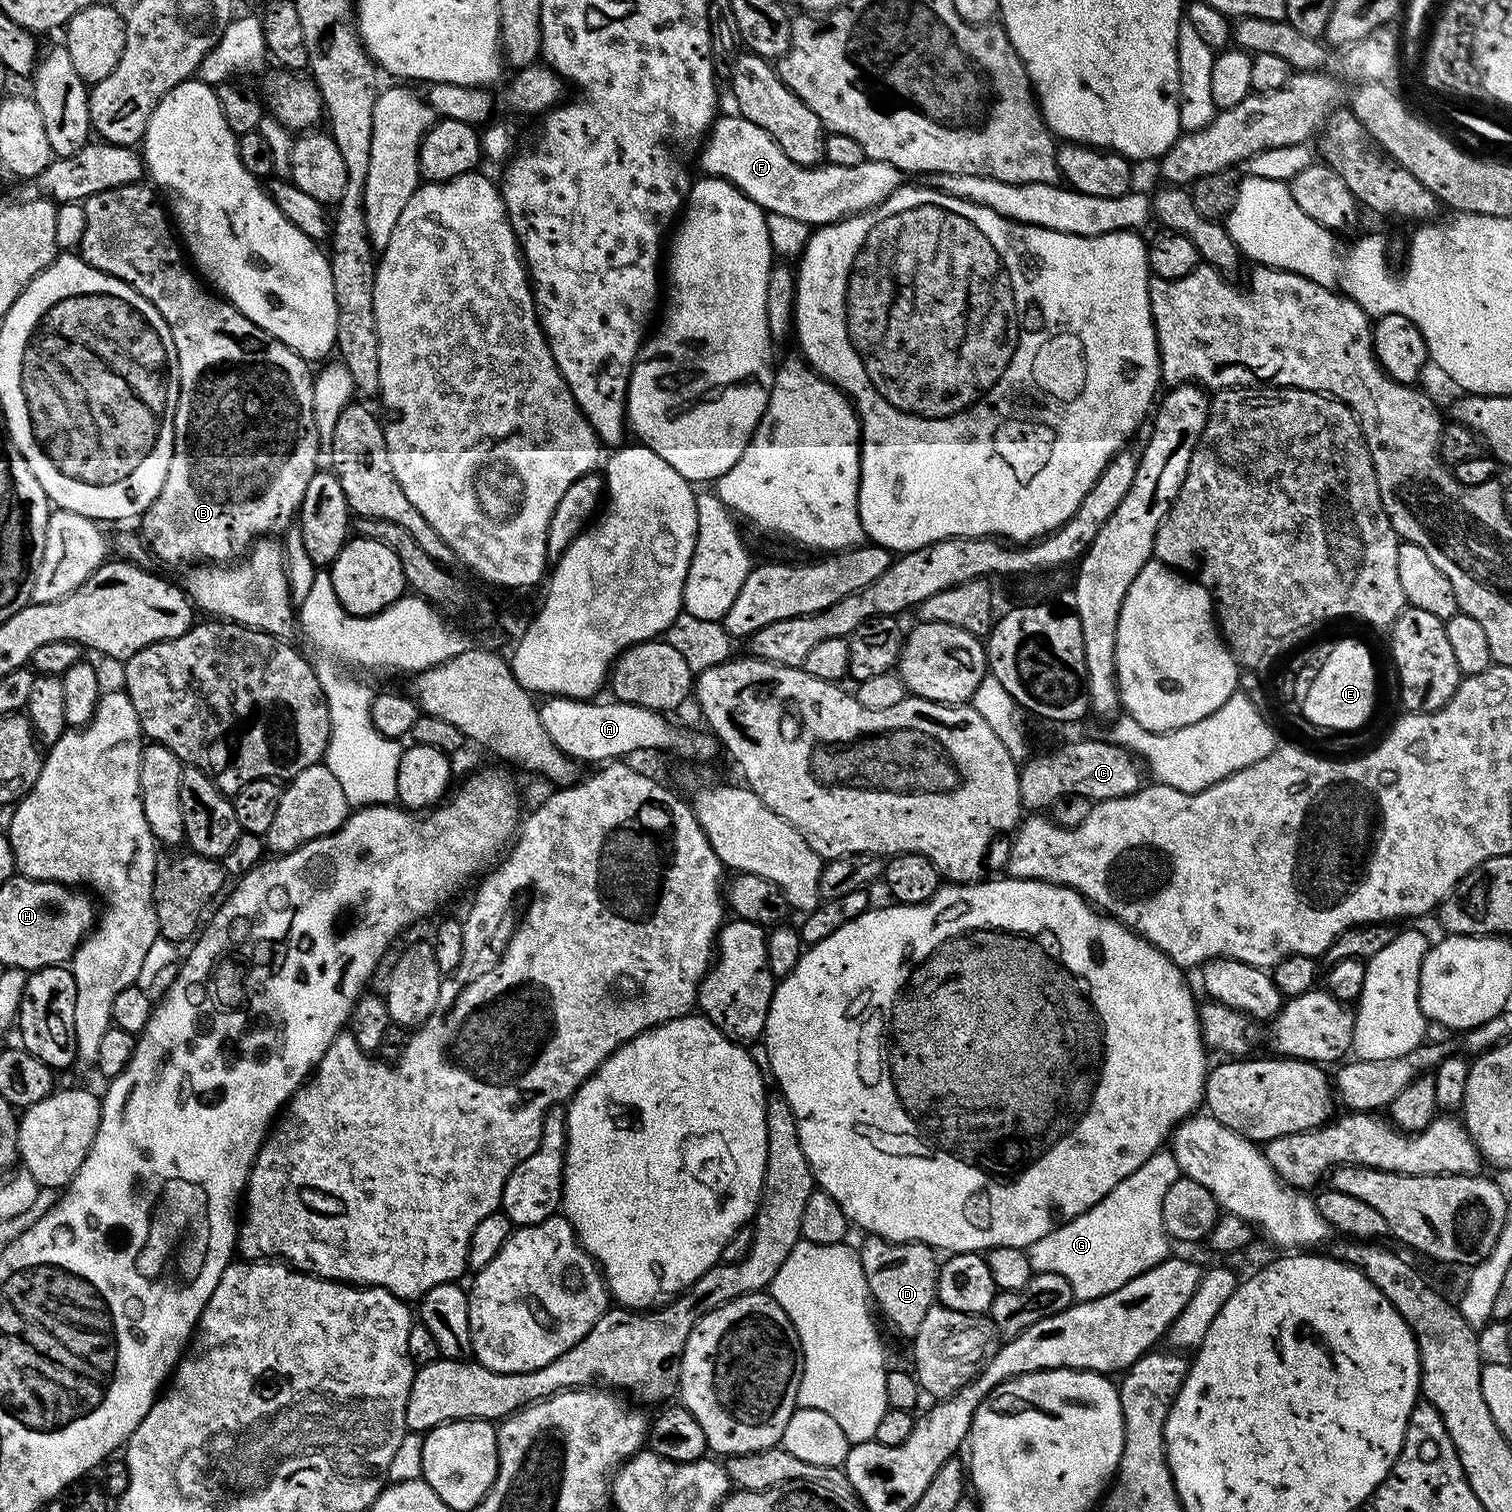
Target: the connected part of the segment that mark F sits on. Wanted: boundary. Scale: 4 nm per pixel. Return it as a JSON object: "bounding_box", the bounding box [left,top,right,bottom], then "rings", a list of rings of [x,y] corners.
{"bounding_box":[701,114,905,226],"rings":[[[739,114],[731,115],[721,115],[703,137],[701,173],[730,181],[765,213],[786,214],[786,218],[798,218],[798,222],[809,226],[837,224],[848,216],[876,208],[905,183],[905,173],[890,166],[890,162],[867,158],[858,166],[834,166],[827,162],[809,166],[790,162],[762,126],[754,126],[754,122]]]}

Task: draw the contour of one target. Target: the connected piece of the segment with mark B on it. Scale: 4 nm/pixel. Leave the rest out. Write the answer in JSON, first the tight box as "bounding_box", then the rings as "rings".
{"bounding_box":[78,182,318,566],"rings":[[[141,182],[118,186],[114,190],[102,190],[102,194],[94,194],[89,200],[83,201],[86,230],[82,233],[78,255],[90,266],[102,270],[108,276],[126,282],[134,290],[138,290],[138,294],[142,294],[142,298],[146,298],[146,302],[153,304],[158,310],[158,314],[162,314],[162,318],[166,318],[166,326],[170,326],[170,334],[174,338],[174,350],[178,354],[180,393],[174,414],[174,454],[170,458],[170,470],[166,474],[166,482],[162,486],[158,498],[154,498],[154,502],[150,502],[150,506],[144,511],[143,516],[139,517],[139,535],[142,537],[147,551],[151,555],[153,552],[164,564],[192,566],[197,562],[204,561],[227,565],[229,562],[239,561],[257,540],[267,537],[269,534],[280,534],[276,532],[286,531],[291,524],[293,527],[294,521],[297,519],[302,506],[302,498],[306,494],[306,486],[310,483],[310,478],[318,471],[316,466],[318,462],[318,430],[314,426],[314,390],[312,389],[314,372],[313,369],[308,369],[311,368],[309,361],[301,358],[294,350],[290,350],[290,346],[278,342],[278,338],[274,338],[270,334],[266,334],[266,330],[254,326],[254,322],[250,322],[250,318],[246,318],[246,314],[242,314],[234,305],[219,295],[213,294],[205,287],[201,277],[190,267],[189,261],[182,251],[181,241],[170,223],[169,213],[161,201],[161,205],[156,201],[155,194],[157,195],[147,183]]]}

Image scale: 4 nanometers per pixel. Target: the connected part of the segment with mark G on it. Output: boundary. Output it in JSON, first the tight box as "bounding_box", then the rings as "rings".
{"bounding_box":[1027,1150,1181,1301],"rings":[[[1161,1150],[1146,1158],[1134,1174],[1122,1178],[1089,1212],[1057,1223],[1046,1238],[1038,1238],[1027,1248],[1033,1273],[1062,1274],[1077,1301],[1093,1300],[1114,1294],[1118,1286],[1126,1286],[1138,1274],[1169,1259],[1170,1239],[1163,1228],[1162,1200],[1181,1176],[1171,1151]]]}

